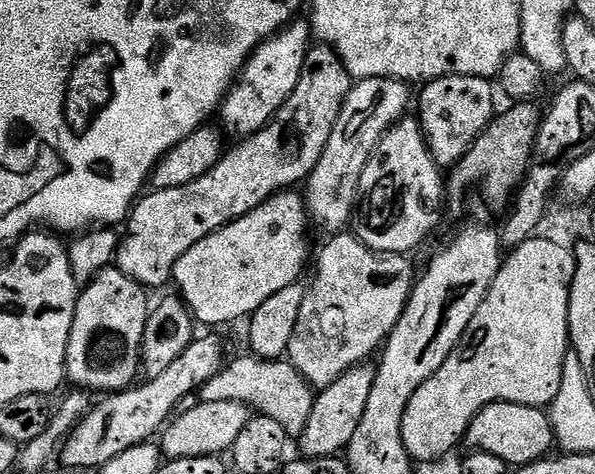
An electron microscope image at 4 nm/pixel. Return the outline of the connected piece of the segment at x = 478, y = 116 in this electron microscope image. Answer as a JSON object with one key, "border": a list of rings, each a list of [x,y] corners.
{"border":[[[453,74],[427,82],[421,90],[422,95],[419,98],[417,95],[416,98],[416,117],[422,124],[426,147],[430,149],[430,155],[436,165],[440,168],[453,168],[496,117],[495,83],[489,78]]]}

